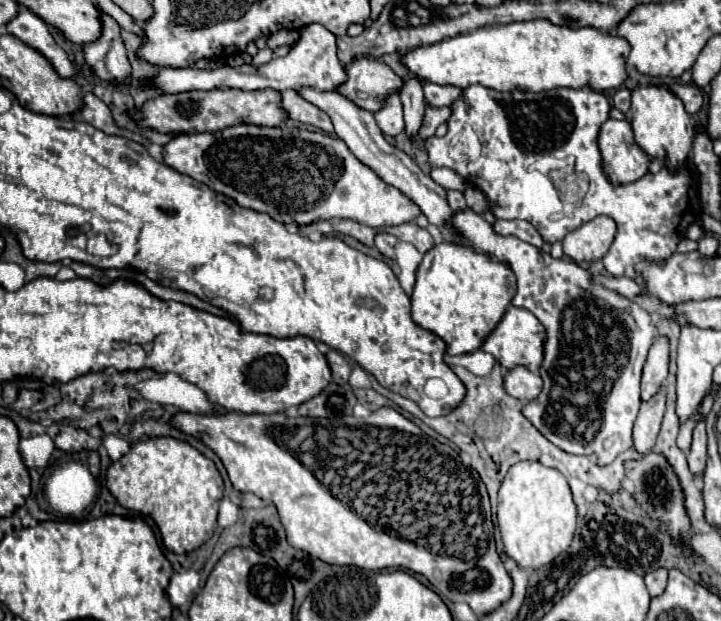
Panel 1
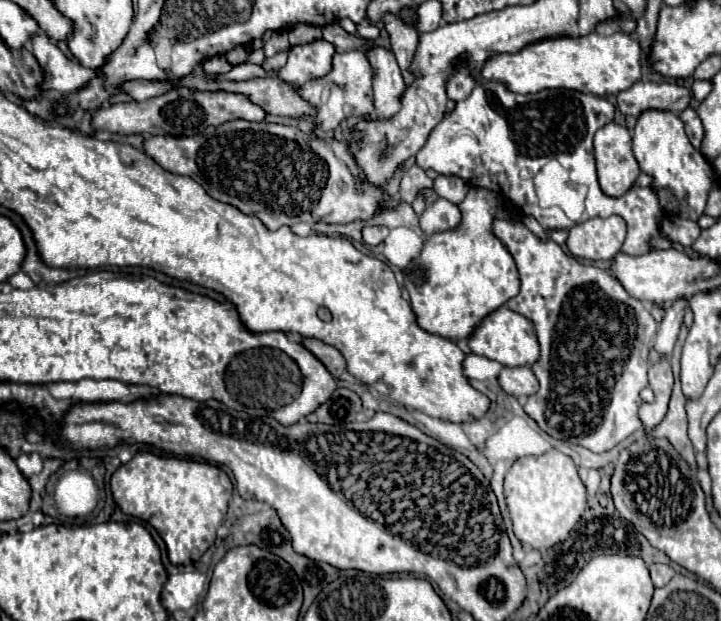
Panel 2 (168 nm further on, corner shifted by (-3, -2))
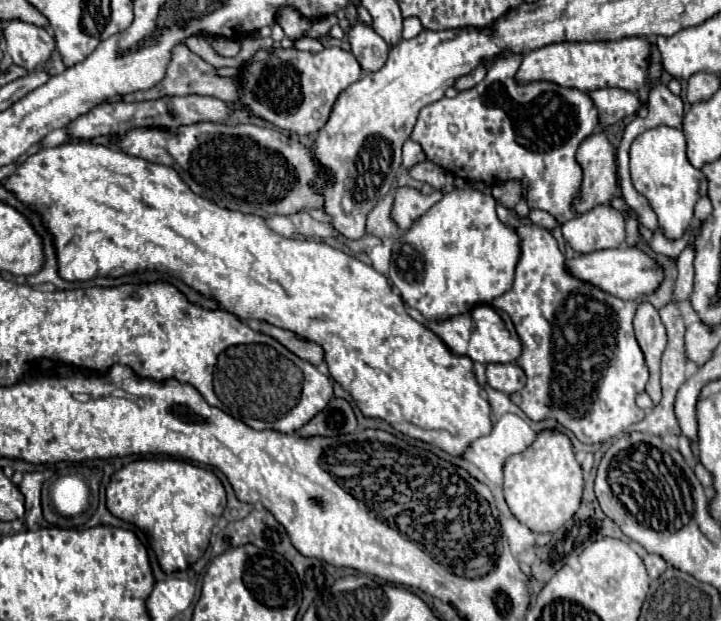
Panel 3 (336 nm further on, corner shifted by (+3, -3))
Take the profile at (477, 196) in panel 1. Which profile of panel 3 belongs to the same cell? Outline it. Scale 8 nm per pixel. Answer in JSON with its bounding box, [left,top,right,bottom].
[389,189,521,321]

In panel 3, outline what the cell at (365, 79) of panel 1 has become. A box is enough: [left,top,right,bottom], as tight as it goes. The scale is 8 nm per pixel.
[235,47,363,135]

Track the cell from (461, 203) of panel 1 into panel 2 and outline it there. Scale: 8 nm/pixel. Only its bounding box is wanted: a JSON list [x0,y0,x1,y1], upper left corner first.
[433,176,469,204]

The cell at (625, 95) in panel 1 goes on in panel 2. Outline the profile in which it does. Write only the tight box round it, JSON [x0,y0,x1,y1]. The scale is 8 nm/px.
[617,82,691,116]

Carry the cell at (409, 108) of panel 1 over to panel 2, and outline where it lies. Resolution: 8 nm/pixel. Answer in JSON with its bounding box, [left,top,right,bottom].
[385,14,419,86]

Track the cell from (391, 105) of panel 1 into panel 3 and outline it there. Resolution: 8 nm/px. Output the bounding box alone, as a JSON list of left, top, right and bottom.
[349,21,389,71]

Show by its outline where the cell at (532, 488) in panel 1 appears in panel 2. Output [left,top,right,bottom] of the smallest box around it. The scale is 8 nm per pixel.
[505,448,585,550]

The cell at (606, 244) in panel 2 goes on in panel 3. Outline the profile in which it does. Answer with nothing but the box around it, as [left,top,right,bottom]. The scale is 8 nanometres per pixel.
[561,203,625,253]

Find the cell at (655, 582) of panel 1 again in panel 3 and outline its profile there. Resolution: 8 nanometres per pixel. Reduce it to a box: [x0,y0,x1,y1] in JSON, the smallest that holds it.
[643,555,667,579]

